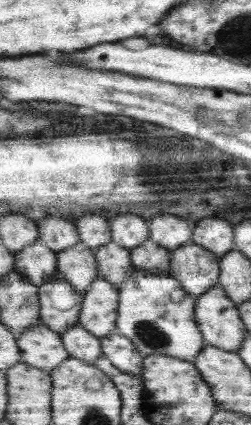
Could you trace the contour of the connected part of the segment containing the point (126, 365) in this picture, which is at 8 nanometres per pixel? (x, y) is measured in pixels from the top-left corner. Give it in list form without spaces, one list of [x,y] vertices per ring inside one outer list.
[[[115,330],[108,337],[102,337],[105,347],[105,355],[122,371],[129,371],[138,377],[143,377],[145,372],[145,356],[140,353],[137,344],[130,336],[122,335]]]

